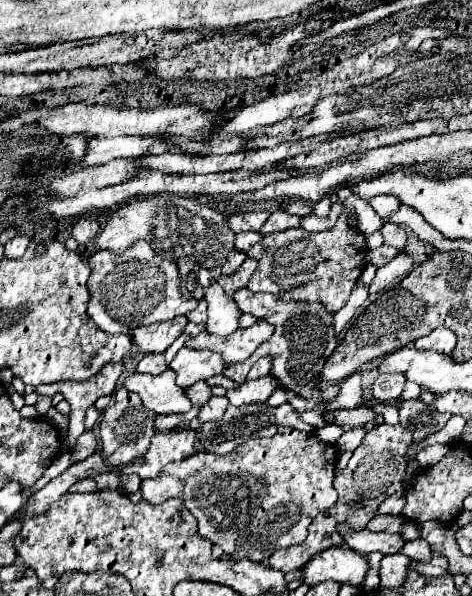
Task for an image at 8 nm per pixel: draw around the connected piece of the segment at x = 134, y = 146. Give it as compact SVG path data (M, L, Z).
M113 137L113 139L89 139L87 155L81 159L81 167L103 165L121 157L143 157L143 155L161 155L175 149L171 141L159 137Z

